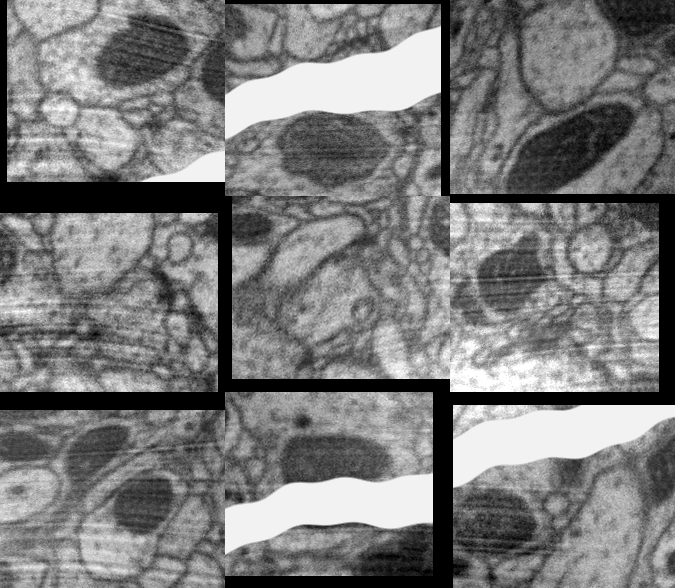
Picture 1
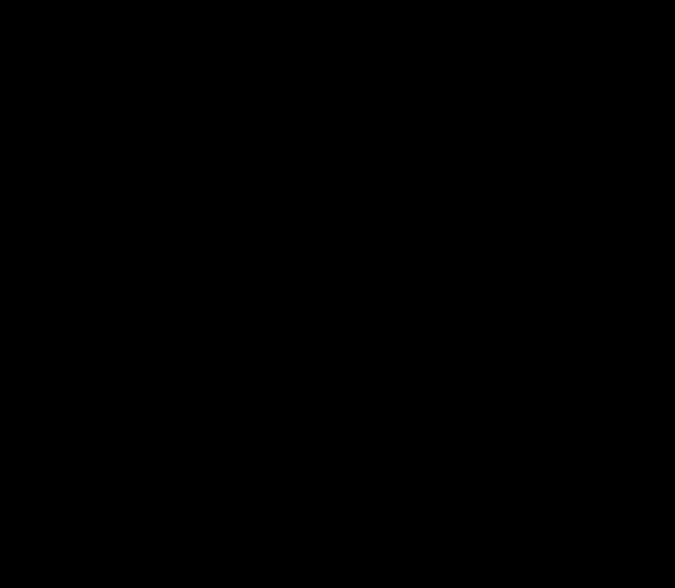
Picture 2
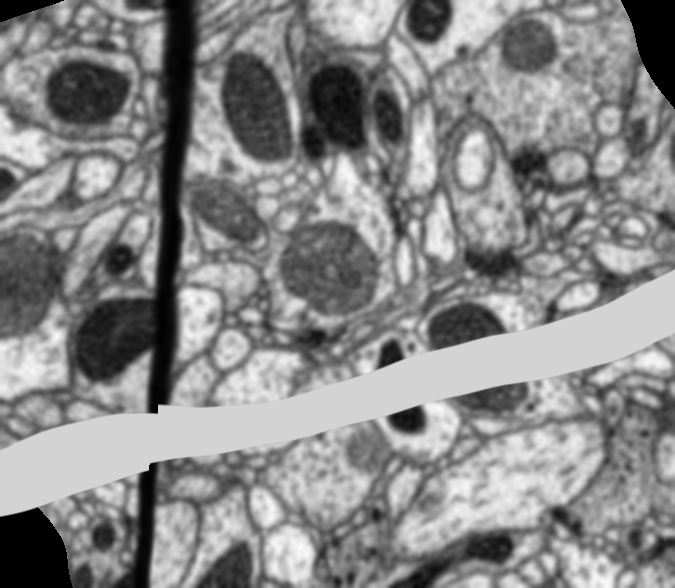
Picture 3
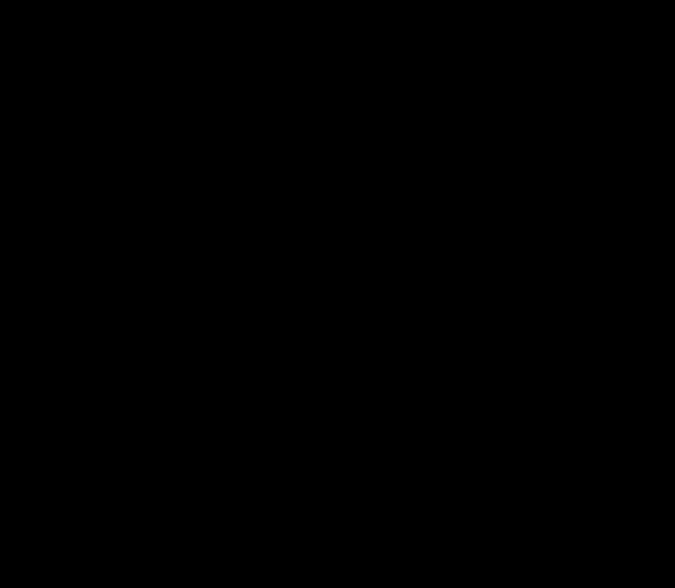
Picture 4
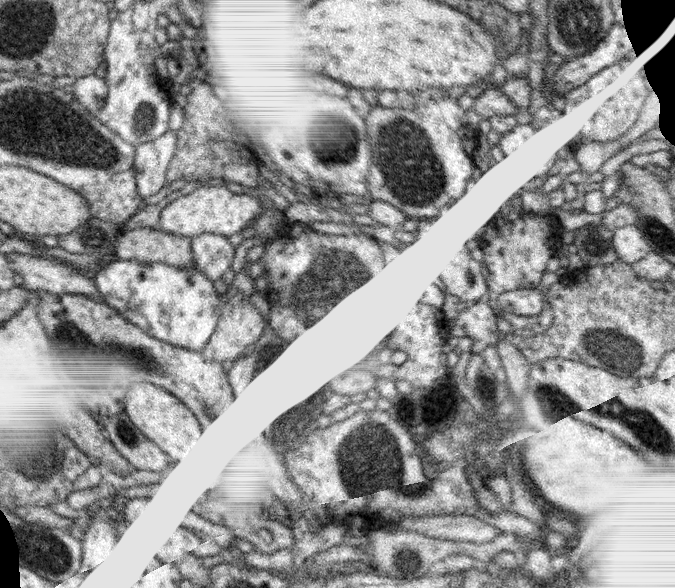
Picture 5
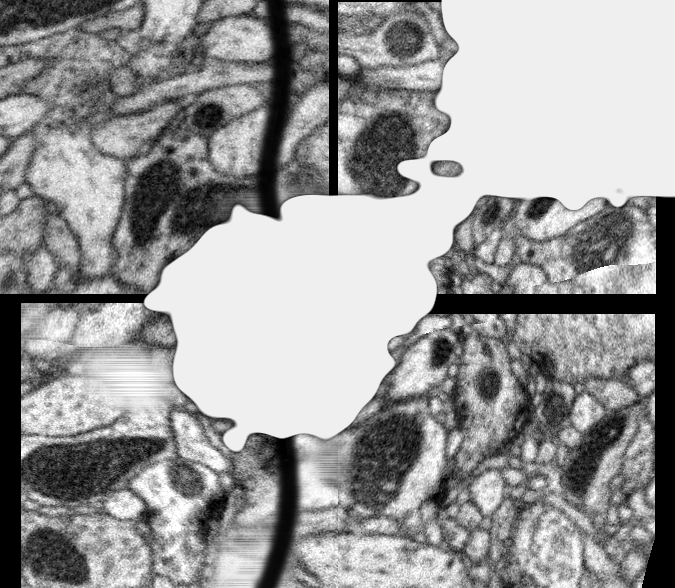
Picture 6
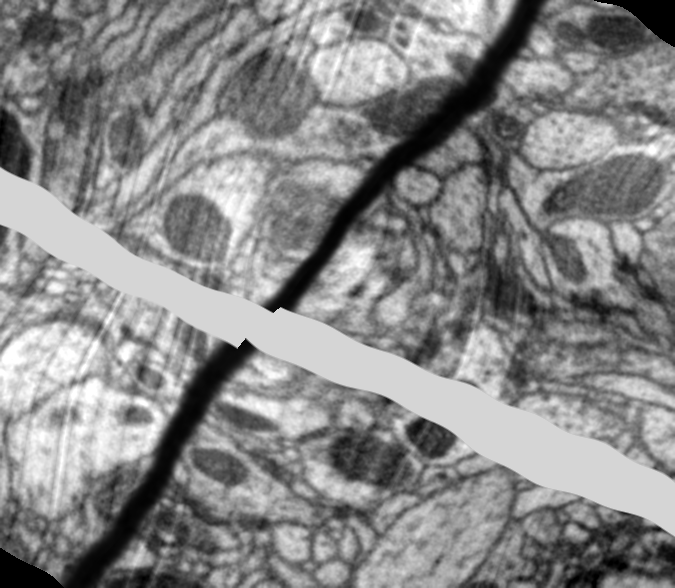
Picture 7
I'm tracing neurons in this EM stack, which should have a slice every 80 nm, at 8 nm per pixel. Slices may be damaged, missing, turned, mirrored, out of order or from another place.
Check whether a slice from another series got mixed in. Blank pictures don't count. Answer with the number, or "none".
none

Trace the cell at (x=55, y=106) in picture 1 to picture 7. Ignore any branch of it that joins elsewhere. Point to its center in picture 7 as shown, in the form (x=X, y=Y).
(x=529, y=241)

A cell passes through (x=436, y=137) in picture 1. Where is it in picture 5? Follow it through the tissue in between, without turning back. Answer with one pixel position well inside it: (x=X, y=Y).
(x=214, y=144)

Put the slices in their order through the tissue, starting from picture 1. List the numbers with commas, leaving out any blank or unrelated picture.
1, 3, 5, 6, 7

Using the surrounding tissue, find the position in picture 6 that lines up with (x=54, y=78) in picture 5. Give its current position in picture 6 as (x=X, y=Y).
(x=88, y=512)

